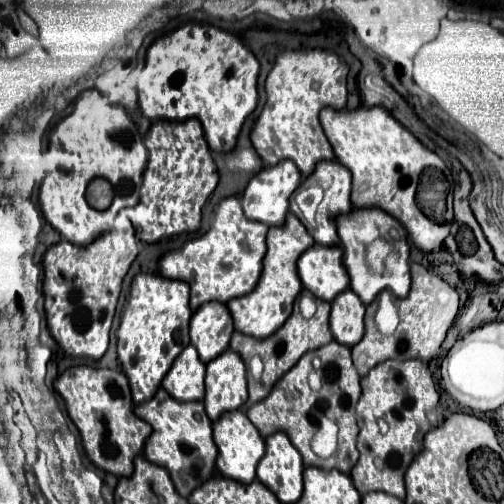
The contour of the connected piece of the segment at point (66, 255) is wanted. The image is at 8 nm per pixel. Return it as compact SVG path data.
M107 231L89 245L59 241L49 247L41 259L43 265L43 299L45 317L53 339L71 357L101 359L109 345L109 331L121 281L137 257L137 247L123 231Z

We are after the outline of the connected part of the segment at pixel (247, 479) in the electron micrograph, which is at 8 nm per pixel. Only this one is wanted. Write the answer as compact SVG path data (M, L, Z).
M227 411L217 421L213 421L213 439L217 443L217 469L221 475L237 479L241 483L251 483L257 473L257 465L265 455L265 441L259 435L257 427L247 419L243 411Z

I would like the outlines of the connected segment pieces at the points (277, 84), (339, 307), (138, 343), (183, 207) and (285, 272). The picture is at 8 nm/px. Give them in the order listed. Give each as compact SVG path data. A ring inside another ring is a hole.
M325 49L281 51L265 81L267 103L253 125L251 143L265 165L275 165L281 159L291 159L303 177L307 177L315 163L333 159L333 149L321 129L319 111L323 107L343 109L347 103L347 71L349 67L339 57Z
M351 289L339 293L331 301L329 323L333 337L347 347L359 343L359 339L363 337L363 315L365 315L365 305Z
M137 273L133 277L117 331L117 355L131 383L135 403L143 403L155 395L173 359L183 351L185 345L189 345L189 319L191 309L187 283L155 273Z
M157 119L151 123L149 133L145 135L145 147L149 151L149 163L143 173L141 199L129 213L137 237L145 243L155 243L167 235L199 229L201 207L217 185L217 171L209 153L209 145L203 139L201 123L197 119Z
M291 211L287 213L287 219L285 219L283 225L269 227L263 271L261 271L261 277L259 277L255 289L251 293L237 297L237 299L231 299L227 303L227 309L231 311L231 317L235 321L237 331L241 331L245 335L251 333L257 339L263 339L287 321L287 317L291 315L293 301L301 291L301 281L299 281L295 263L297 263L299 255L307 247L311 247L313 243L315 241L311 241L311 235L307 235L307 229L303 227L303 223Z

